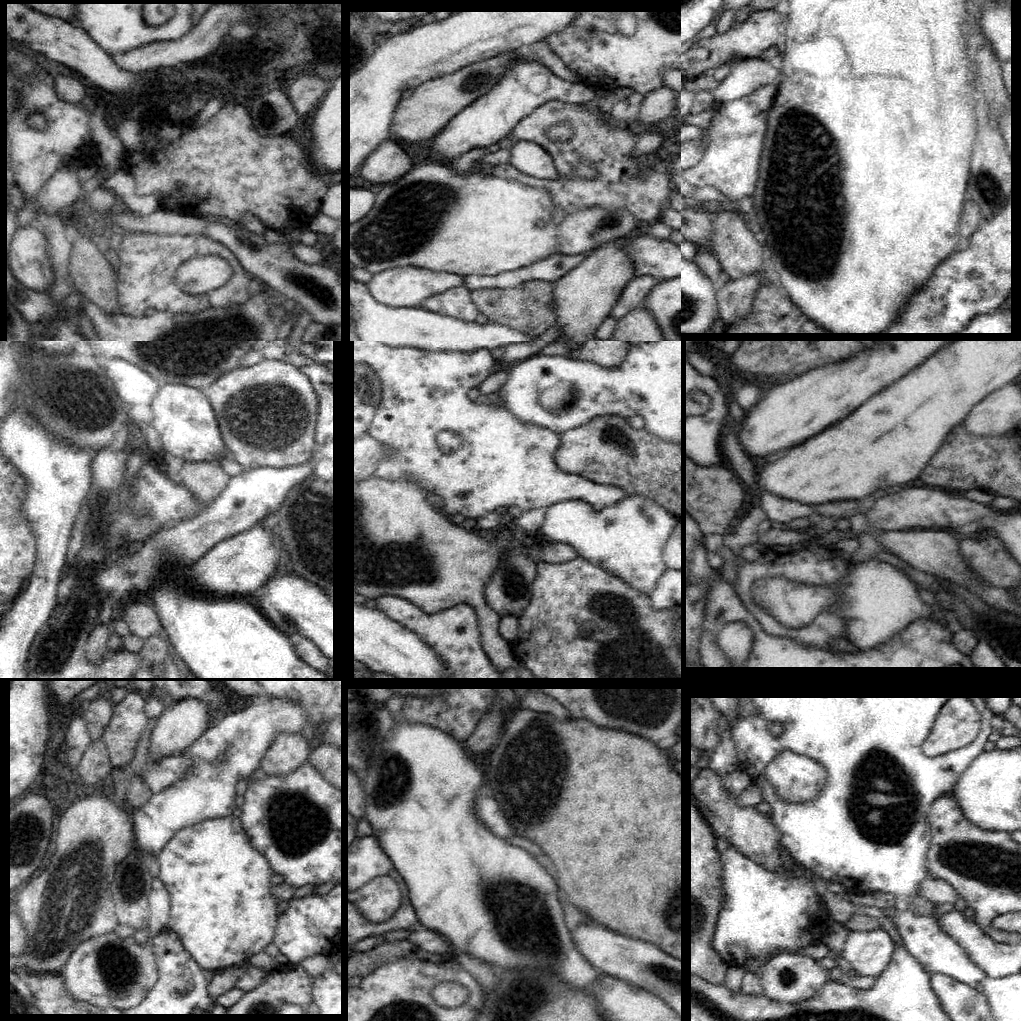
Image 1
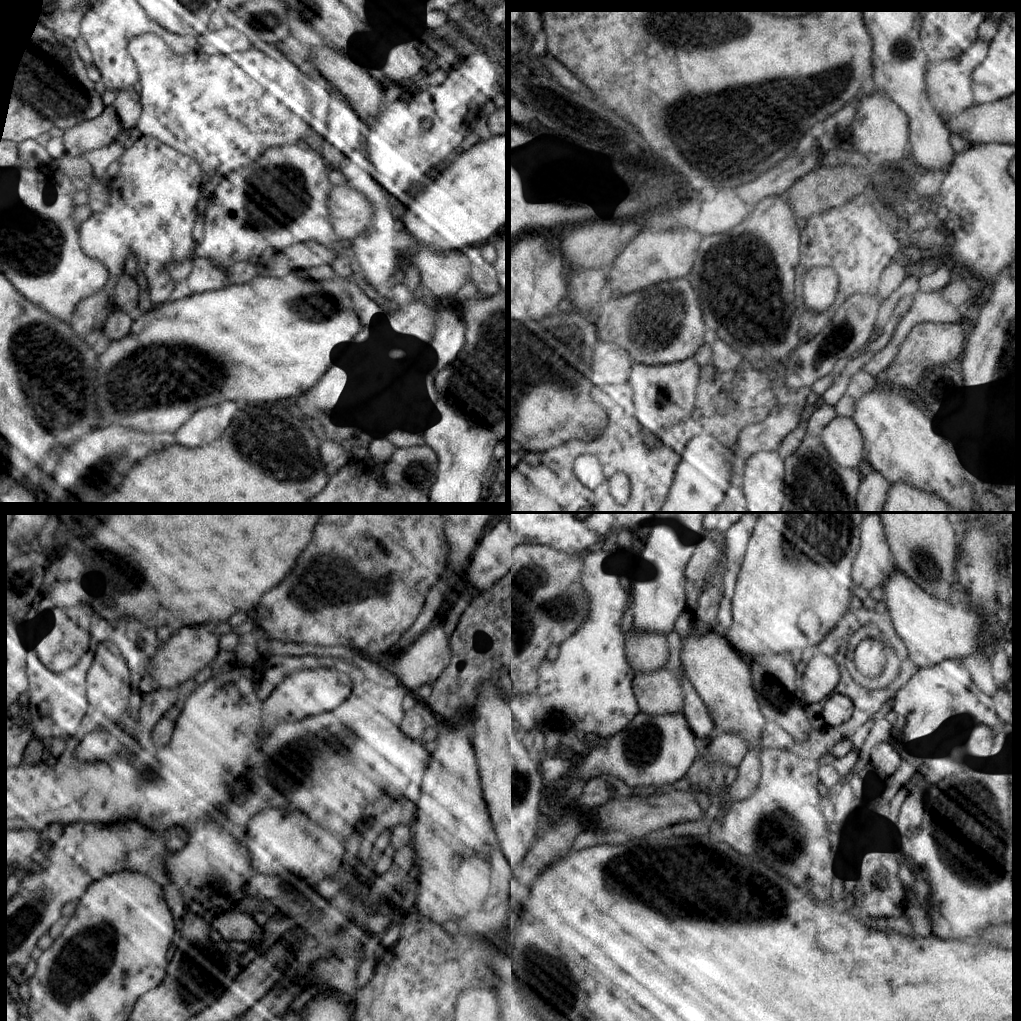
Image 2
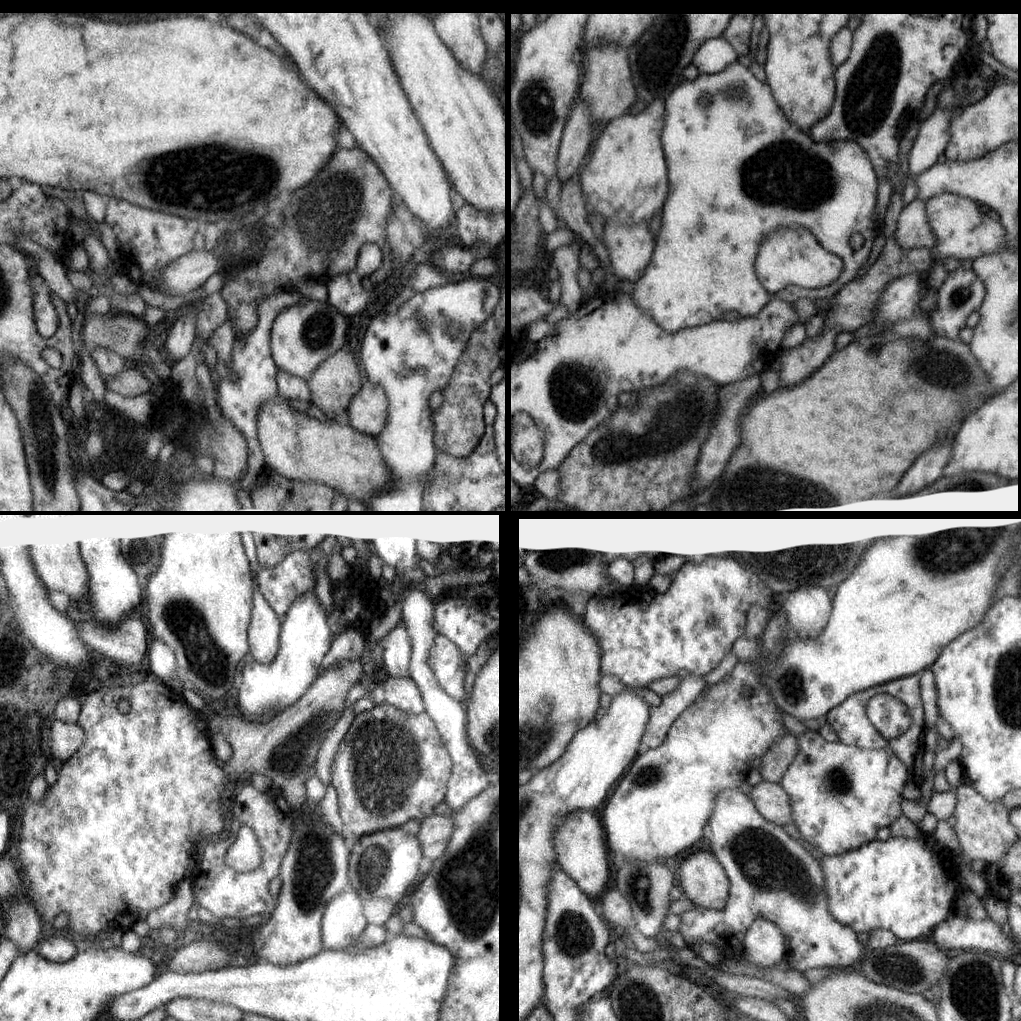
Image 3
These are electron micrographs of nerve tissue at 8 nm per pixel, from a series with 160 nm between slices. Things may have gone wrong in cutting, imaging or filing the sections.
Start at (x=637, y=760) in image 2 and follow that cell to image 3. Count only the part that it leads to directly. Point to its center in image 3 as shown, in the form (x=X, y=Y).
(x=304, y=336)

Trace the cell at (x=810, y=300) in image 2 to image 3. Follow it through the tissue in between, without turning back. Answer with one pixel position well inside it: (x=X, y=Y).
(x=246, y=855)

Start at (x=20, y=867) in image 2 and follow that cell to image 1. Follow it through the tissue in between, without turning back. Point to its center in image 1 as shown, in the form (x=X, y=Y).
(x=1000, y=959)

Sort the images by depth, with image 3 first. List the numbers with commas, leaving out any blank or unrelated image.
3, 1, 2

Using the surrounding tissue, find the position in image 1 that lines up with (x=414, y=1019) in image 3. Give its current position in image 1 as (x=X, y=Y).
(x=22, y=454)

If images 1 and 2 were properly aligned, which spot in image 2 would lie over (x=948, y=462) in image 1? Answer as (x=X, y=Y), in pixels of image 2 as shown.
(x=429, y=941)

